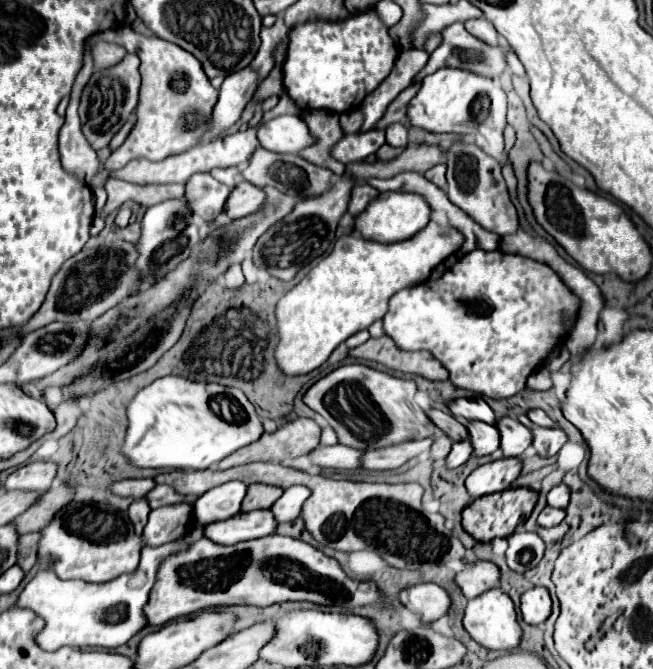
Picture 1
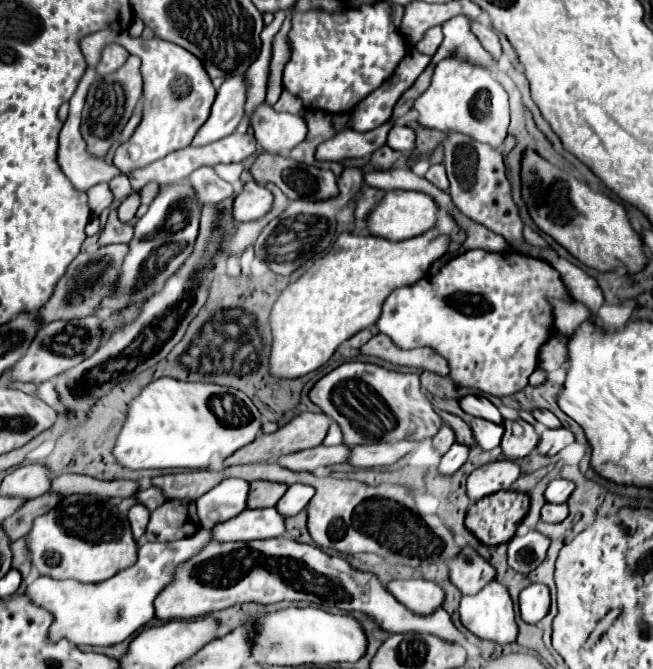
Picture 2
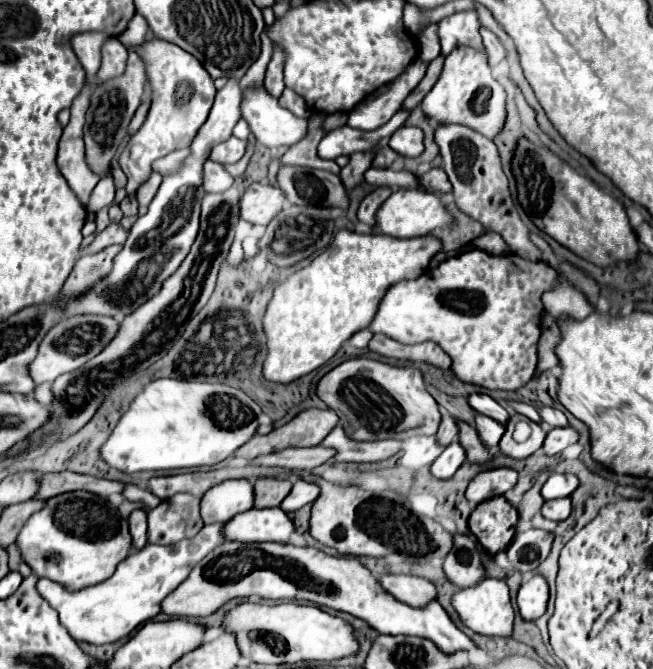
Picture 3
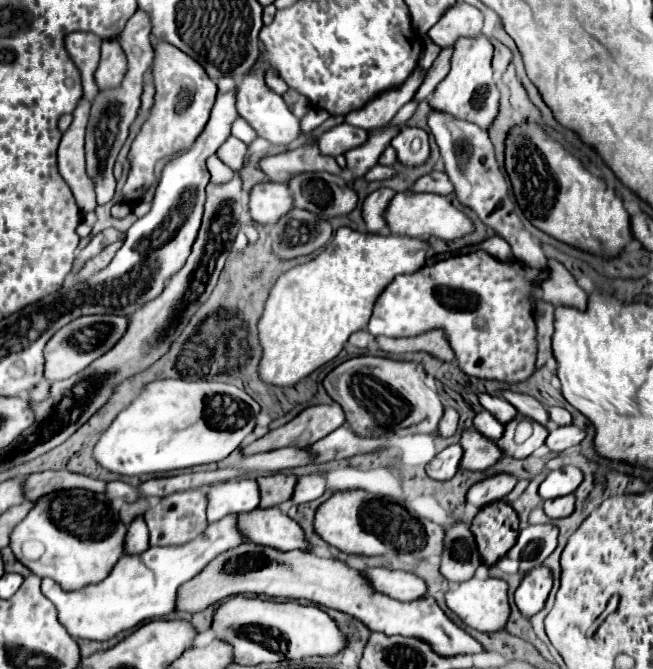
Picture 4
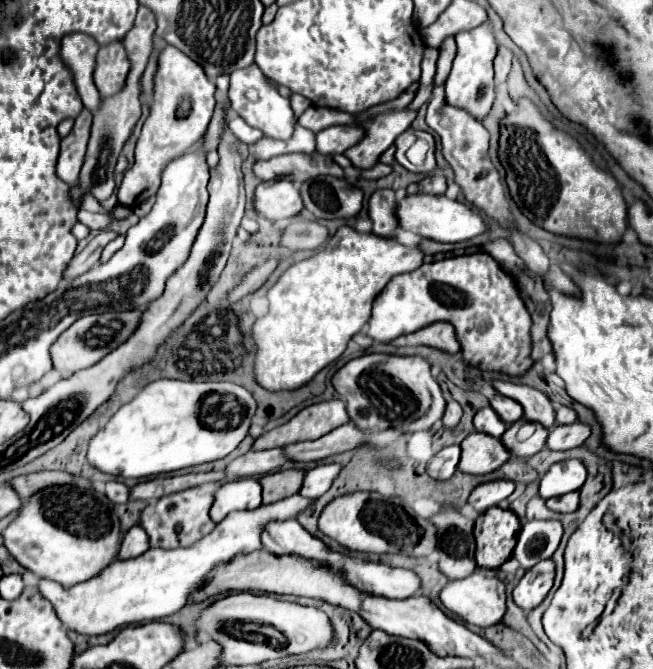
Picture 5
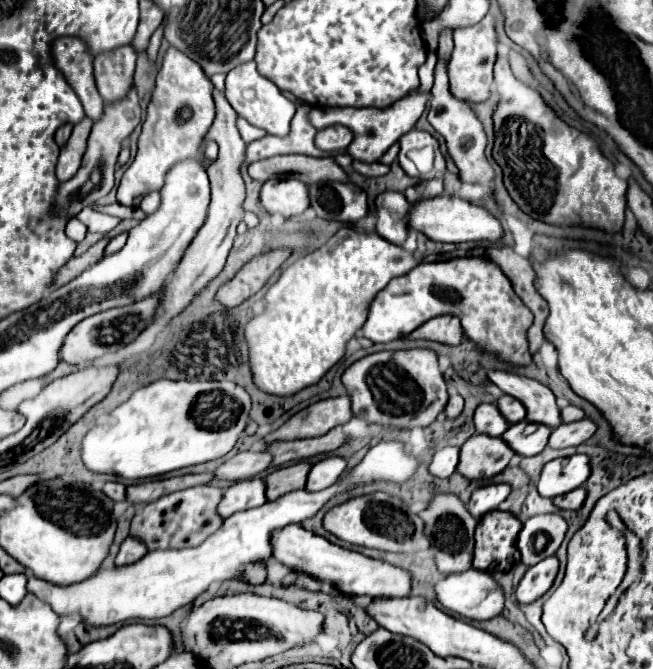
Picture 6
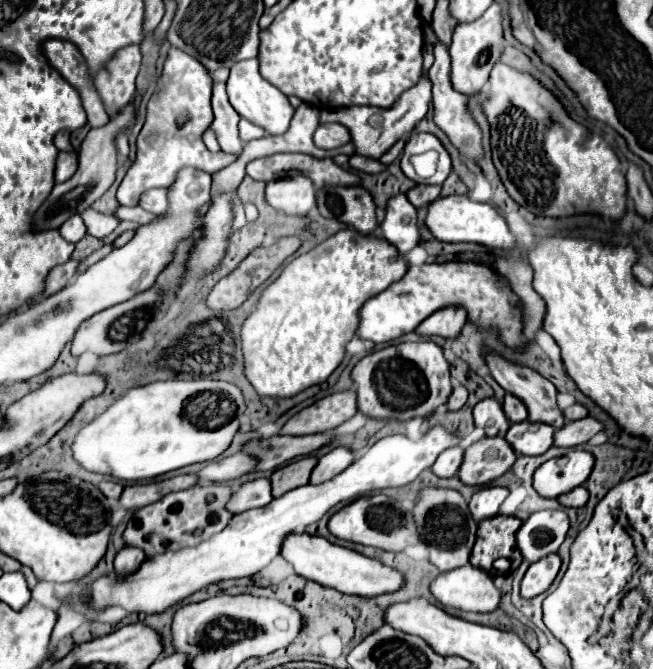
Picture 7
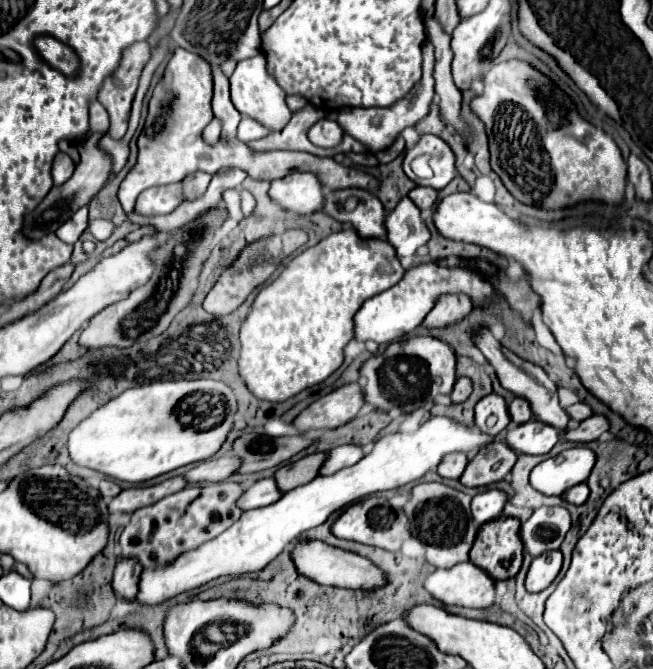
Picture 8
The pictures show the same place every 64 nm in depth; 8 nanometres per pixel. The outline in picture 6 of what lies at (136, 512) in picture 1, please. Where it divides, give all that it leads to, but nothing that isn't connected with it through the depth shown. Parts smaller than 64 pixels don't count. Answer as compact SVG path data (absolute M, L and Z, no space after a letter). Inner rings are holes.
M128 536L116 554L116 566L132 564L132 562L140 560L146 552L148 552L148 548L144 548L144 544L140 544L140 540L136 540L134 536Z

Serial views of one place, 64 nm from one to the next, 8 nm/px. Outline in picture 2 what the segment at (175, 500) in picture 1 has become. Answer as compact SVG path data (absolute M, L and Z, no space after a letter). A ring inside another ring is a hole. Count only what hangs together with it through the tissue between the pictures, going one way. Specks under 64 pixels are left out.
M150 486L148 490L140 490L140 492L136 494L136 500L142 502L148 510L156 510L160 504L166 502L166 498L162 496L160 488L154 488L154 486Z

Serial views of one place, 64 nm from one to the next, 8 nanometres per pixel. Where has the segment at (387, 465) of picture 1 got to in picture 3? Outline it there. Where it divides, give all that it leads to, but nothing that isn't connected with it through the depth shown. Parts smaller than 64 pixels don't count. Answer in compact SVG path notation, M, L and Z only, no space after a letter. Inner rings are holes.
M334 426L330 434L322 440L322 446L336 448L338 454L334 462L358 462L358 464L372 464L392 458L400 452L402 442L400 440L378 440L378 442L356 442L350 440L342 426Z

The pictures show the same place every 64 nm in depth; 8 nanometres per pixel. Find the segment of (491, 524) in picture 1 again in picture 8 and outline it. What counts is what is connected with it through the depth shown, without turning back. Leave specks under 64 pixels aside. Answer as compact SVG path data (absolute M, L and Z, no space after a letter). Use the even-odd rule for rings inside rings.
M508 516L482 524L470 550L470 562L488 572L494 580L514 578L522 566L522 542L518 530L520 520ZM502 560L508 560L510 568L502 568Z

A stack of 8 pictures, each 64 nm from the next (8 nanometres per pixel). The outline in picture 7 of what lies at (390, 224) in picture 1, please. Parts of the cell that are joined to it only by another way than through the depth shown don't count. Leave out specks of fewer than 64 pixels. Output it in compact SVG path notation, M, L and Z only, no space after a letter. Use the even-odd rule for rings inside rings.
M446 196L446 198L434 200L432 204L426 206L424 224L432 232L432 236L440 242L476 242L498 250L502 248L518 250L516 238L510 232L506 220L490 204L474 202L468 196Z

